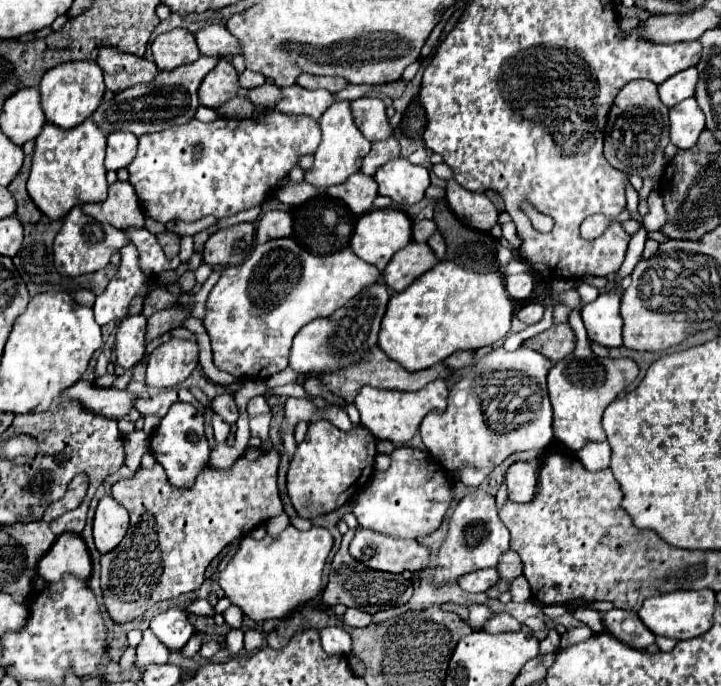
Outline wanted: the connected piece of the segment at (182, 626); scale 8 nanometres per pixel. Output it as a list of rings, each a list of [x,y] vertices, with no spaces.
[[[169,608],[151,618],[149,630],[169,648],[179,650],[187,644],[195,628],[187,620],[187,612],[181,608]]]

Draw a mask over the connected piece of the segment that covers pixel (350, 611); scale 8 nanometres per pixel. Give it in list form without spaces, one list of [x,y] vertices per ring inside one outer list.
[[[347,608],[345,616],[343,616],[343,622],[347,626],[353,626],[353,628],[361,628],[361,626],[369,626],[371,624],[371,616],[361,612],[359,608]]]

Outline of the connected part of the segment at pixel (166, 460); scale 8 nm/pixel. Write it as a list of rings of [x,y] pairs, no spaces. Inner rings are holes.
[[[185,402],[171,404],[169,412],[161,418],[157,430],[151,434],[151,452],[155,460],[165,468],[167,478],[175,486],[191,486],[193,478],[197,478],[199,470],[209,464],[209,442],[203,432],[203,414]]]

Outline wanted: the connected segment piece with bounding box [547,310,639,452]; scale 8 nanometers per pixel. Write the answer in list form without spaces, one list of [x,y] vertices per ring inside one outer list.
[[[571,310],[569,326],[573,328],[573,332],[577,336],[575,350],[569,356],[565,356],[563,360],[559,360],[549,370],[547,384],[549,384],[549,398],[551,398],[551,406],[553,406],[553,416],[555,416],[553,418],[555,438],[565,448],[577,452],[587,442],[603,442],[605,440],[605,432],[601,428],[603,410],[607,408],[607,404],[611,404],[613,398],[617,398],[617,394],[625,386],[629,386],[637,378],[639,366],[631,358],[615,360],[615,358],[595,356],[591,350],[591,344],[587,342],[585,326],[581,322],[579,310]]]

